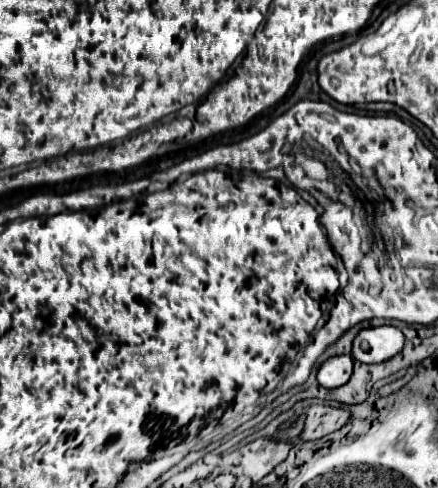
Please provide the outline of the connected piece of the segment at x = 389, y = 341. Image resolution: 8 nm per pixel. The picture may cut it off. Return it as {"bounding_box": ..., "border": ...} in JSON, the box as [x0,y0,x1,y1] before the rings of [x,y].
{"bounding_box":[353,325,405,363],"border":[[[393,325],[363,329],[353,341],[353,359],[361,363],[383,363],[395,357],[405,345],[405,335]]]}

